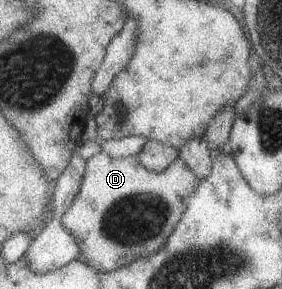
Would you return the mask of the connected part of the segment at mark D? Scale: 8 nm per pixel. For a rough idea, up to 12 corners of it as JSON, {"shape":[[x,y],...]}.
{"shape":[[87,158],[61,215],[95,271],[157,253],[197,177]]}

